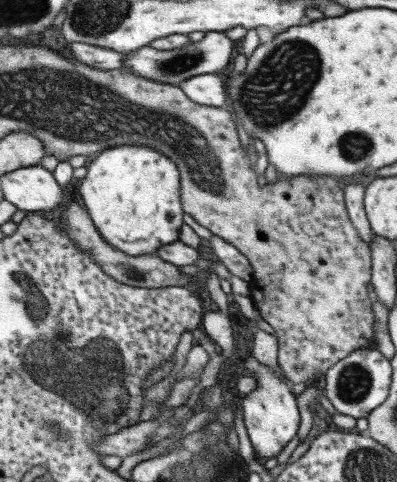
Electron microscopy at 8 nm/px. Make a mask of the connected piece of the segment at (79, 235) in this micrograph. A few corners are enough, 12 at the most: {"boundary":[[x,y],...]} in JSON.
{"boundary":[[78,198],[60,211],[79,248],[132,287],[184,287],[191,276],[157,254],[133,256],[104,239]]}

